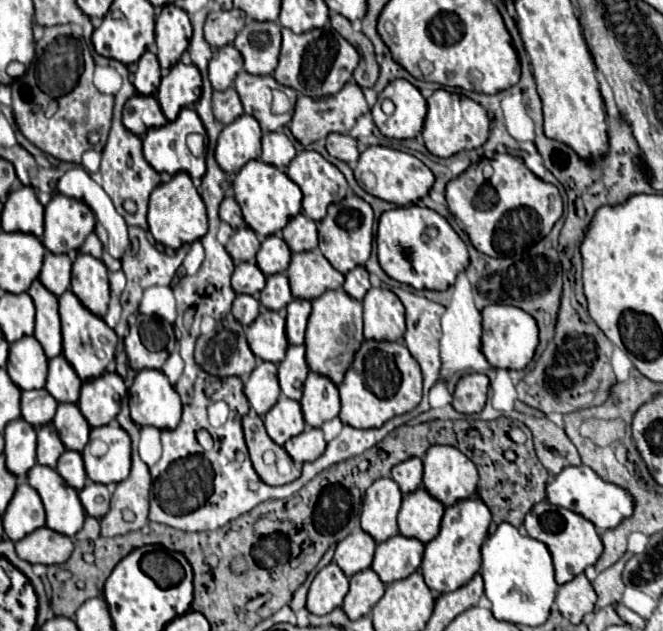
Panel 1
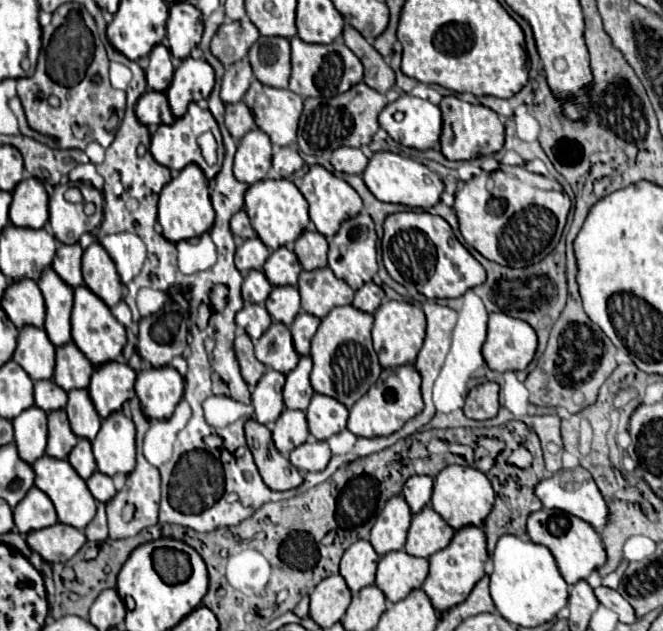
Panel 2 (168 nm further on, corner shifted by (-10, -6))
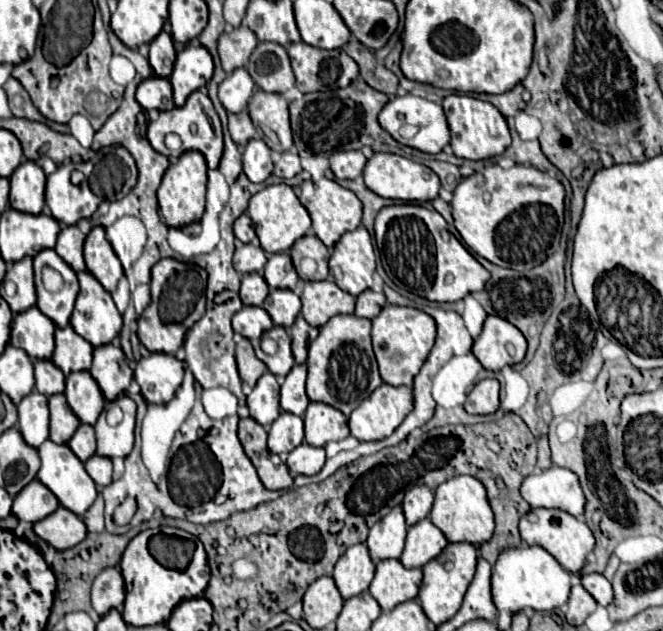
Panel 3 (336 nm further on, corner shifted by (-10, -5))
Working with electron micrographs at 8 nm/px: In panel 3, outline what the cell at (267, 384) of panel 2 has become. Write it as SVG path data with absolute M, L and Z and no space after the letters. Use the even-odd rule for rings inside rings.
M271 372L259 378L253 392L247 396L247 406L251 418L257 420L261 426L269 428L271 422L275 422L275 418L281 412L281 406L279 406L279 382Z

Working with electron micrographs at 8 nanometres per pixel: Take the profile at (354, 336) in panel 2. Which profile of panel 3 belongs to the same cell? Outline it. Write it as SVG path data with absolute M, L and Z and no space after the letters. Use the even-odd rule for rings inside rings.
M337 314L319 328L319 336L309 346L307 396L325 402L349 416L377 386L383 384L371 348L371 320L355 314Z

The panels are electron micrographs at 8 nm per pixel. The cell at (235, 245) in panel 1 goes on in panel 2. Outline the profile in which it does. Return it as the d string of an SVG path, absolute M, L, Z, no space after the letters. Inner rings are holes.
M247 239L241 247L237 247L237 253L235 253L235 267L241 271L241 273L247 273L251 269L263 269L265 261L269 257L269 249L257 239Z

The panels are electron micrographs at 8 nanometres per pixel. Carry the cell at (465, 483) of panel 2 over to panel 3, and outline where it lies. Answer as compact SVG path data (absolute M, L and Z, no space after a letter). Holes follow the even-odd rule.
M455 476L439 484L429 518L449 542L469 542L473 546L479 546L493 534L493 510L487 500L487 490L475 476Z

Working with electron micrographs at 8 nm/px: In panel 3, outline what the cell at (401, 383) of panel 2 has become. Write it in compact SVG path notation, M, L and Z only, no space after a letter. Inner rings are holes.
M381 384L369 398L365 398L349 416L351 434L357 440L383 440L413 410L413 390L409 386Z

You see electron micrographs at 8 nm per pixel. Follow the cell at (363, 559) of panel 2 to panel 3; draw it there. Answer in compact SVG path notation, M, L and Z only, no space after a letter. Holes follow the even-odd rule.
M365 544L351 546L337 560L335 572L333 572L333 580L345 600L365 592L369 588L373 576L375 576L375 564L373 564Z

